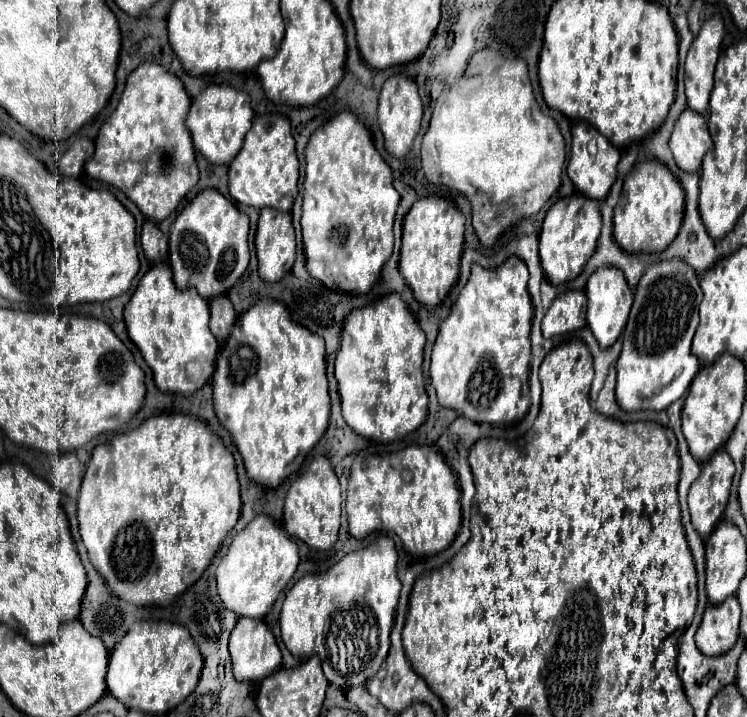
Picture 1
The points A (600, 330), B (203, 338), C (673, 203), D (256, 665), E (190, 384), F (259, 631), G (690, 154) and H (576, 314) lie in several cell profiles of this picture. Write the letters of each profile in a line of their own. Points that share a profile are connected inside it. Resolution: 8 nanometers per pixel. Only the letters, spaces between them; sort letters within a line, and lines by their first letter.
A
B E
C
D F
G
H

